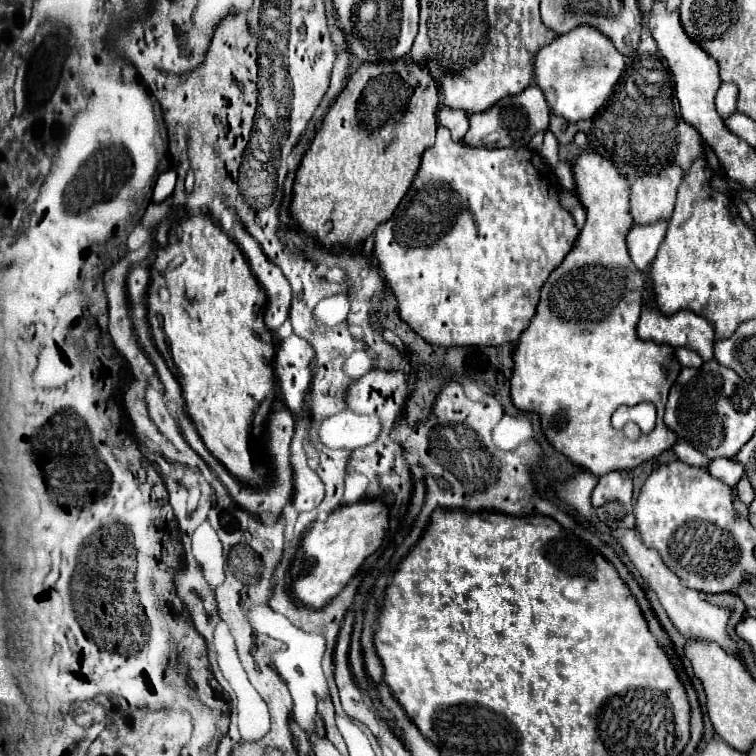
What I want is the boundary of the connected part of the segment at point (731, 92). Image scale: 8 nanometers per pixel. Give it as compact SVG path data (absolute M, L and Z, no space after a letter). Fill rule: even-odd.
M721 82L715 97L715 104L723 120L737 111L737 99L738 86L734 82Z

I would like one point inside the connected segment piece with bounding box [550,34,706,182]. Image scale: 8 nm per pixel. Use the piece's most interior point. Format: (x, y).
(638, 129)

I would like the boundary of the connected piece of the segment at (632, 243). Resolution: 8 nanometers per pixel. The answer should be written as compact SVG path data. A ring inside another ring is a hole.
M654 222L648 226L630 228L630 232L626 236L628 252L630 252L636 268L642 268L642 272L648 270L652 258L656 256L658 246L664 238L664 232L666 232L666 222Z

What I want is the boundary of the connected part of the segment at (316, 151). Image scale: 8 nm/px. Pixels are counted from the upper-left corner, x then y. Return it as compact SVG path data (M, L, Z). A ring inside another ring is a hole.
M402 62L362 64L330 106L296 172L290 216L298 228L306 236L316 238L324 250L334 250L336 246L356 248L362 238L372 236L376 226L394 214L396 206L414 182L424 150L434 144L436 110L438 86L424 66Z

